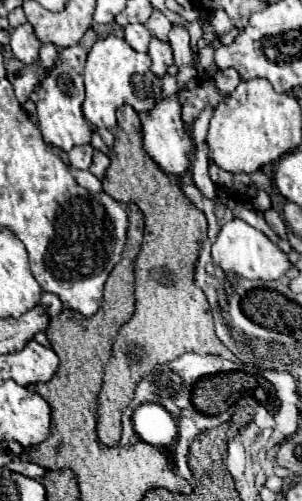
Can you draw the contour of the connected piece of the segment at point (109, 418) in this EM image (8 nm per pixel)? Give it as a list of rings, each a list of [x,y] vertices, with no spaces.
[[[122,106],[118,108],[118,134],[116,142],[110,152],[110,166],[108,172],[102,180],[104,192],[110,194],[118,202],[134,202],[142,214],[144,214],[144,241],[136,258],[136,312],[134,316],[120,328],[116,340],[114,340],[114,350],[108,366],[104,368],[104,384],[98,394],[98,438],[106,446],[116,446],[122,434],[120,426],[120,416],[122,410],[130,404],[134,398],[134,390],[144,374],[148,374],[154,366],[166,364],[182,356],[184,352],[196,352],[196,354],[216,354],[232,362],[240,362],[214,334],[214,324],[212,324],[212,314],[210,314],[210,304],[204,296],[204,292],[194,284],[194,266],[198,260],[198,252],[202,245],[211,243],[207,229],[208,224],[204,212],[200,212],[180,190],[178,180],[170,178],[160,170],[160,166],[146,154],[142,146],[142,124],[140,116],[132,106]]]

